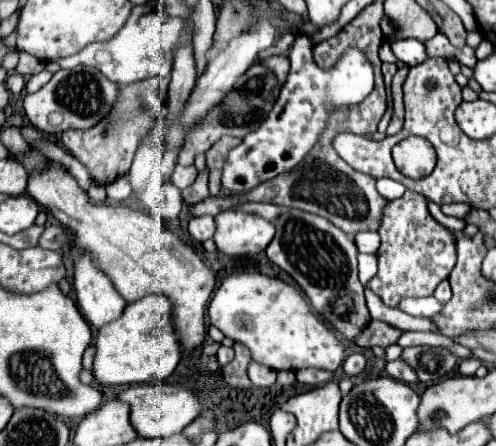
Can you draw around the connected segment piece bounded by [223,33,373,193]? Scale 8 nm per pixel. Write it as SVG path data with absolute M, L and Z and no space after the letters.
M297 33L297 39L287 55L291 71L271 109L271 115L261 123L261 129L247 133L241 145L229 151L223 167L223 187L231 193L247 193L259 183L293 169L323 135L331 105L361 103L373 91L373 69L359 49L347 49L339 63L325 71L313 61L311 39L305 33Z

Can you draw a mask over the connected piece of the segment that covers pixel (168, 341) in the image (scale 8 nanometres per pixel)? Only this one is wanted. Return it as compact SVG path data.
M147 295L125 307L123 315L99 329L95 341L93 377L101 385L131 385L165 381L181 359L181 347L171 323L171 303L161 295Z

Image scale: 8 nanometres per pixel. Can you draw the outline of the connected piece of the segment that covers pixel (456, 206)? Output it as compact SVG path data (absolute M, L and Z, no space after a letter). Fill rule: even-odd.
M453 203L453 205L441 205L441 211L445 215L451 215L451 217L459 217L459 219L465 219L465 215L469 213L469 205L463 205L463 203Z

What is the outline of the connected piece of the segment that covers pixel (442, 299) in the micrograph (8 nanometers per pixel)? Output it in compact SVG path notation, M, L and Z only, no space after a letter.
M441 281L441 283L437 285L433 297L435 297L441 305L445 305L445 303L451 299L451 287L449 287L449 281Z

